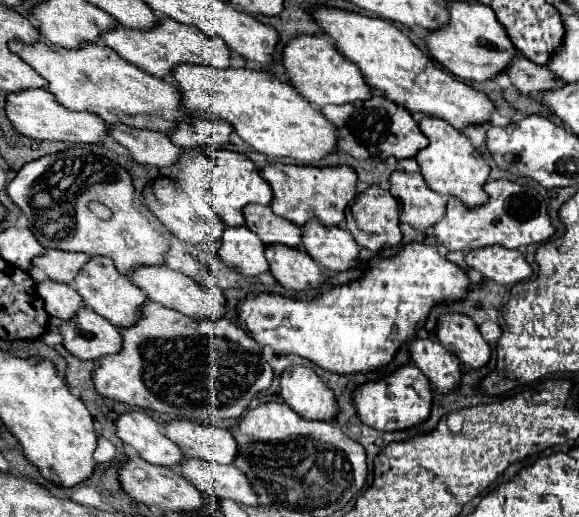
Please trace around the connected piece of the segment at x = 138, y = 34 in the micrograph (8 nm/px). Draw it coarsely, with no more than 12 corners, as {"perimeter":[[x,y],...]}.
{"perimeter":[[170,17],[152,29],[116,25],[100,35],[156,77],[180,63],[226,69],[230,51]]}

